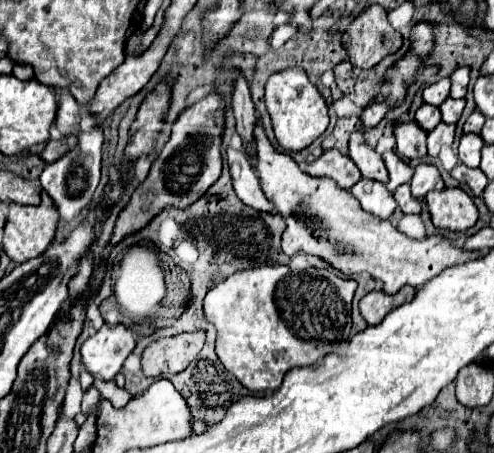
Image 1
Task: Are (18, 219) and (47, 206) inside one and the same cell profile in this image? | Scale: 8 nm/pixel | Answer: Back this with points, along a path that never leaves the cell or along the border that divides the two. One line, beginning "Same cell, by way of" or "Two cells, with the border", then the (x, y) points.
Same cell, by way of (38, 215)

